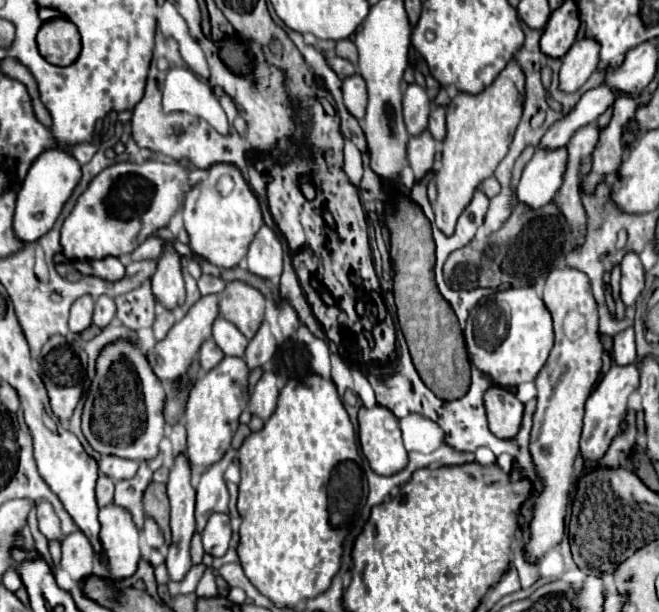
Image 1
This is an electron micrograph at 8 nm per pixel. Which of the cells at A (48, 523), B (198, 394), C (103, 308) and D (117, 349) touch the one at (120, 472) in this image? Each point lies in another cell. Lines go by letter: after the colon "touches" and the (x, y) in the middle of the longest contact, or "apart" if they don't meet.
A: apart
B: apart
C: apart
D: touches (121, 457)

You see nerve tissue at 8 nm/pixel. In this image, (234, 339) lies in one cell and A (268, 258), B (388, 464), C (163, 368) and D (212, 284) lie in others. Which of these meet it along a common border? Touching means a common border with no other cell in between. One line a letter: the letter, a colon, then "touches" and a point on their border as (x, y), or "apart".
A: apart
B: apart
C: touches (212, 325)
D: apart

